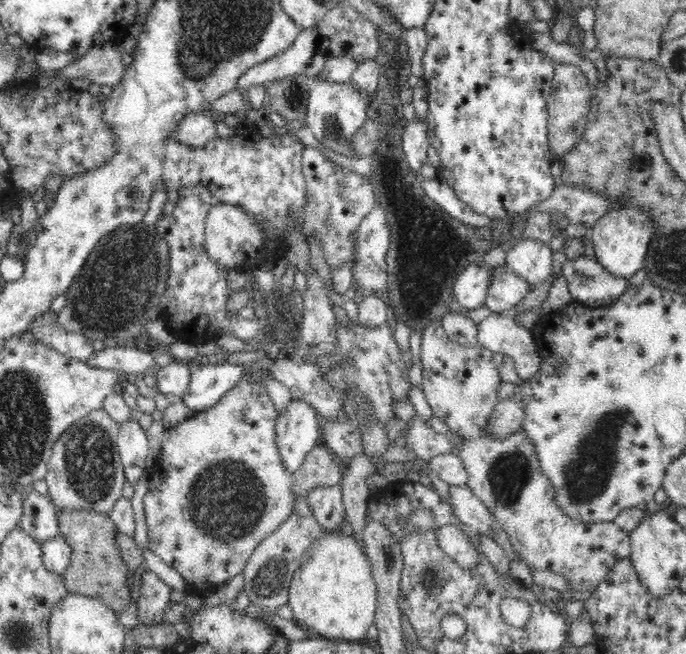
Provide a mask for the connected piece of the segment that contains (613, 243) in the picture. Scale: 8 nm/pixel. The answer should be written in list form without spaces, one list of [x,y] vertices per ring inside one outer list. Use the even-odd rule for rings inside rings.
[[[630,206],[609,210],[590,228],[590,233],[597,261],[608,273],[620,278],[630,278],[642,268],[650,238],[655,235],[655,226],[641,208]]]

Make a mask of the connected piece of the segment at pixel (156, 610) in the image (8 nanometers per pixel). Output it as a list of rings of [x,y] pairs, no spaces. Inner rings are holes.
[[[144,569],[137,602],[138,621],[144,626],[164,624],[164,614],[172,589],[149,569]]]

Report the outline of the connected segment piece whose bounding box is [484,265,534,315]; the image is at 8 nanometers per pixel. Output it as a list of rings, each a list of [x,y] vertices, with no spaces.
[[[504,266],[494,267],[490,278],[484,306],[492,312],[509,315],[516,306],[534,288]]]

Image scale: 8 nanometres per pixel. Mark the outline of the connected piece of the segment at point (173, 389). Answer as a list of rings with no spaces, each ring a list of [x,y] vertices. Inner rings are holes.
[[[175,360],[167,366],[164,367],[156,367],[153,371],[151,377],[148,378],[154,379],[157,382],[156,389],[163,393],[164,395],[172,398],[181,400],[188,394],[188,388],[190,388],[190,383],[192,381],[190,368],[188,365],[184,364],[184,361]]]

